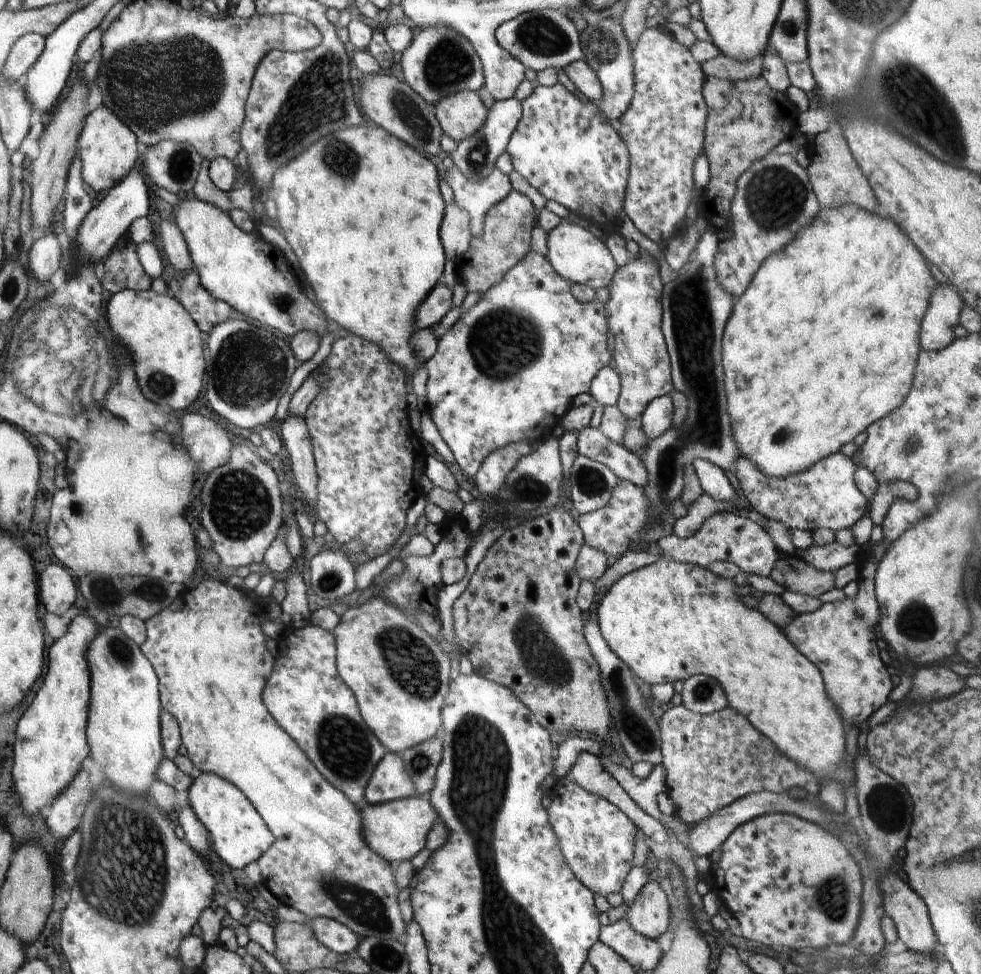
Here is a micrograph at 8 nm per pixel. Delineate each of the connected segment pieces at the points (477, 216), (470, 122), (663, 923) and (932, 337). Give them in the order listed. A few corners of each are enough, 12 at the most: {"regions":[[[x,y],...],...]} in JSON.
{"regions":[[[454,165],[444,180],[453,202],[468,212],[473,237],[488,210],[513,189],[496,167],[472,182]],[[469,90],[433,107],[442,132],[457,143],[478,133],[488,116]],[[644,885],[623,916],[632,930],[657,939],[672,923],[666,892]],[[936,286],[922,318],[922,350],[948,348],[964,302],[950,286]]]}

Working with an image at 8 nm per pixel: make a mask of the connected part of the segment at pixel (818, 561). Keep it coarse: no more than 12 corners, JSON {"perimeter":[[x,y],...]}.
{"perimeter":[[837,541],[812,546],[798,557],[818,570],[836,572],[854,563],[861,548]]}

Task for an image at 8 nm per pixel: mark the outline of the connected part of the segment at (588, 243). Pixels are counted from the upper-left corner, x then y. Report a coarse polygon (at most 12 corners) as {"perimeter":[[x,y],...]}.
{"perimeter":[[564,220],[548,232],[564,280],[610,286],[617,264],[605,242]]}

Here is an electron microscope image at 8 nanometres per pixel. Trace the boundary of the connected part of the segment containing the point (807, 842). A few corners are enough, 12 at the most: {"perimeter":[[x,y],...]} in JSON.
{"perimeter":[[768,813],[722,843],[710,890],[746,940],[850,942],[863,867]]}

